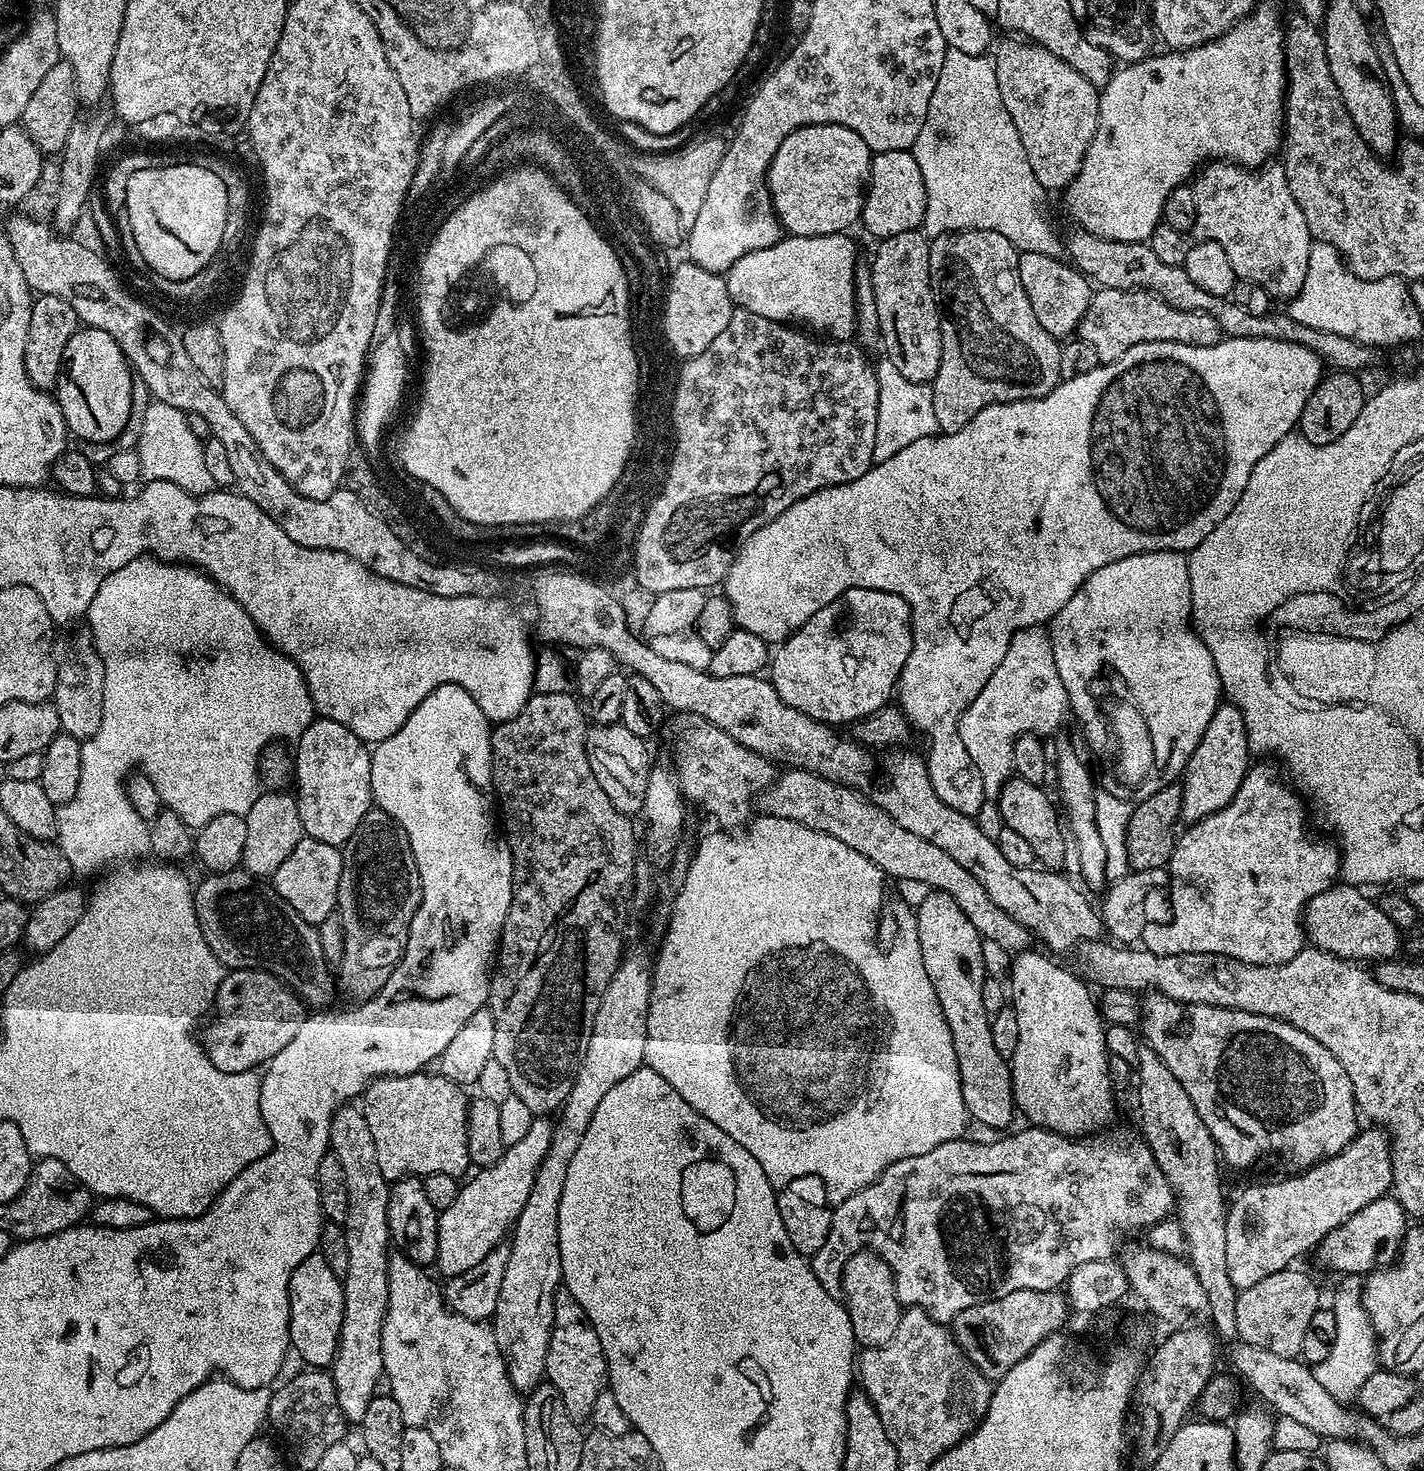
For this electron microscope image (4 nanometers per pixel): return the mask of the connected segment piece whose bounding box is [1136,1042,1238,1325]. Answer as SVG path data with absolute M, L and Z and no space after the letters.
M1146 1043L1138 1048L1138 1110L1140 1112L1141 1135L1154 1154L1159 1169L1166 1175L1177 1196L1176 1216L1183 1228L1186 1256L1198 1276L1198 1281L1206 1292L1210 1306L1211 1321L1231 1325L1236 1316L1236 1298L1238 1290L1230 1282L1226 1269L1226 1220L1228 1204L1224 1202L1222 1180L1220 1178L1219 1149L1198 1112L1194 1109L1190 1096L1182 1089L1182 1084L1170 1073L1170 1068L1162 1062L1160 1056Z

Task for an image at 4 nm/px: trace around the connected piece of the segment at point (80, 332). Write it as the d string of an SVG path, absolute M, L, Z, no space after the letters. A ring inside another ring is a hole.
M77 327L70 342L66 342L64 367L54 389L69 433L75 439L77 436L77 441L107 442L122 434L130 416L131 376L124 351L114 338L110 338L110 334L106 334L106 330Z

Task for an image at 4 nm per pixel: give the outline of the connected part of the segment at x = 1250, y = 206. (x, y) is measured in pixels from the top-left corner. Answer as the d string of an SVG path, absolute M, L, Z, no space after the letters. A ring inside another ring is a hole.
M1209 162L1195 173L1191 185L1198 210L1191 235L1197 241L1209 240L1222 246L1237 278L1258 282L1258 286L1277 301L1287 302L1295 298L1302 290L1302 282L1306 282L1306 266L1310 266L1314 241L1306 226L1306 218L1302 218L1302 210L1298 210L1298 202L1294 202L1290 194L1283 163L1269 162L1251 169L1227 162Z

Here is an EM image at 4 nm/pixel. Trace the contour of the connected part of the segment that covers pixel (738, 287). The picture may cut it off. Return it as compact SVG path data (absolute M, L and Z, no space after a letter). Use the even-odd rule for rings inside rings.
M785 235L779 242L769 248L754 250L726 273L728 289L733 305L745 308L754 314L762 314L762 318L770 318L781 322L795 322L809 329L817 328L817 333L836 342L848 342L853 339L856 327L856 244L851 235L835 236L794 236Z

